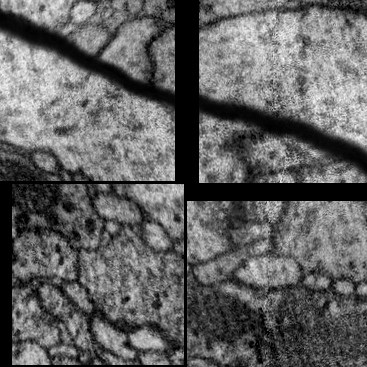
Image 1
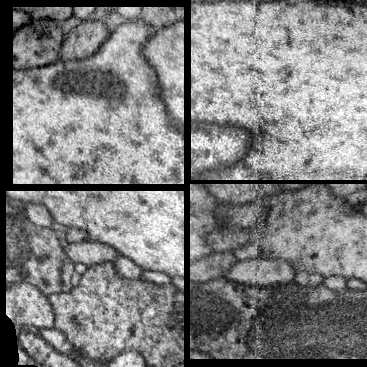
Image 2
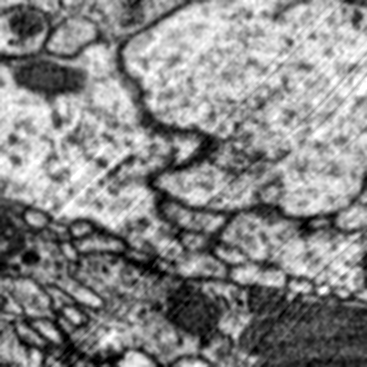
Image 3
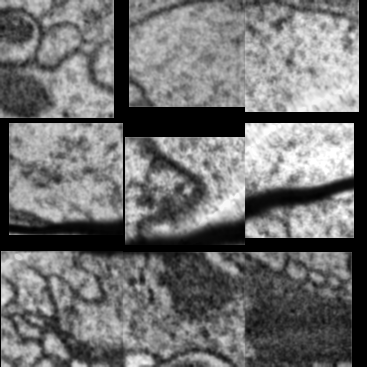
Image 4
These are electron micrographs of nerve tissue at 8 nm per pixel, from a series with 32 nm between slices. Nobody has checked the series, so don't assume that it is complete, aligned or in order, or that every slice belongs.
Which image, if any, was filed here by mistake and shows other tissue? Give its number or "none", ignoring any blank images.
none

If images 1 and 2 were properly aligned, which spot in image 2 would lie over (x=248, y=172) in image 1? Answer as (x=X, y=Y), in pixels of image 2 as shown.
(x=222, y=202)

